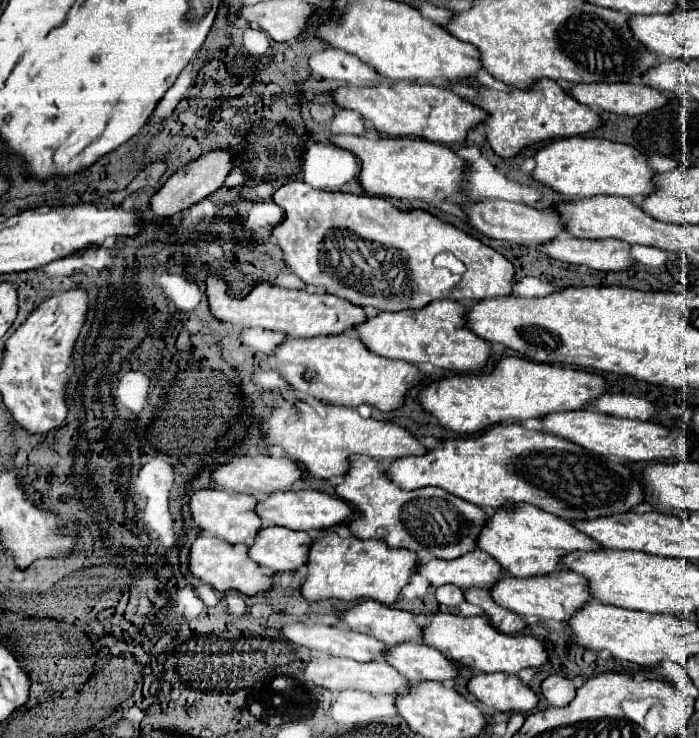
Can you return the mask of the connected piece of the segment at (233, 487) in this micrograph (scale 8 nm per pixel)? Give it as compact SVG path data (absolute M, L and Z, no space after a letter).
M257 454L257 456L231 456L225 464L219 464L213 472L211 472L211 480L215 484L219 484L221 488L229 490L231 494L251 494L255 498L265 498L267 494L275 492L275 490L291 490L293 484L297 480L301 480L301 470L297 466L297 462L281 456L269 456L269 454Z

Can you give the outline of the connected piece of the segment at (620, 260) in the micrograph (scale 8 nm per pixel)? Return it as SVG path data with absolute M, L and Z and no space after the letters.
M553 238L553 242L543 242L541 246L537 246L545 256L555 258L555 260L563 260L569 264L585 264L593 270L601 270L601 272L619 272L625 270L633 264L633 258L629 256L629 244L621 242L621 240L589 240L589 238Z

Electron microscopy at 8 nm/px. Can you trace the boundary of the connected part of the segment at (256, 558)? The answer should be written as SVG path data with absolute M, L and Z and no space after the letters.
M281 526L261 528L249 546L249 558L259 566L273 572L295 570L305 564L311 546L311 536L307 532L293 532Z

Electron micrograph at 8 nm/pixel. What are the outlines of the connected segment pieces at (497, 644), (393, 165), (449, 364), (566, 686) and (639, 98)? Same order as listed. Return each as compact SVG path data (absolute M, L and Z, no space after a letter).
M435 610L427 614L427 626L423 626L421 638L425 644L441 650L445 658L459 666L467 666L481 672L507 672L517 674L521 668L535 668L547 662L543 644L529 634L503 634L491 626L485 616L459 616L451 612Z
M335 134L331 136L331 142L335 146L341 146L349 152L353 152L359 162L361 162L361 172L357 176L359 186L371 194L371 196L389 196L389 198L399 198L399 200L425 200L425 202L441 202L443 198L451 198L455 204L465 204L469 198L463 194L461 184L463 184L463 160L457 158L457 154L451 148L445 148L441 144L429 142L429 140L419 140L419 138L393 138L393 136L377 136L377 138L367 138L367 136L353 136L353 134Z
M453 300L429 302L421 310L399 310L399 312L379 312L369 316L357 330L353 330L365 346L385 358L407 360L407 362L429 362L437 368L451 372L479 370L487 364L491 354L489 344L465 328L463 320L465 308Z
M551 674L541 682L541 692L549 706L567 706L575 698L575 684L565 676Z
M629 82L571 84L569 88L565 88L565 92L583 106L595 110L599 108L615 114L629 114L629 116L645 114L649 110L661 108L667 102L667 98L655 88L643 84L629 84Z

